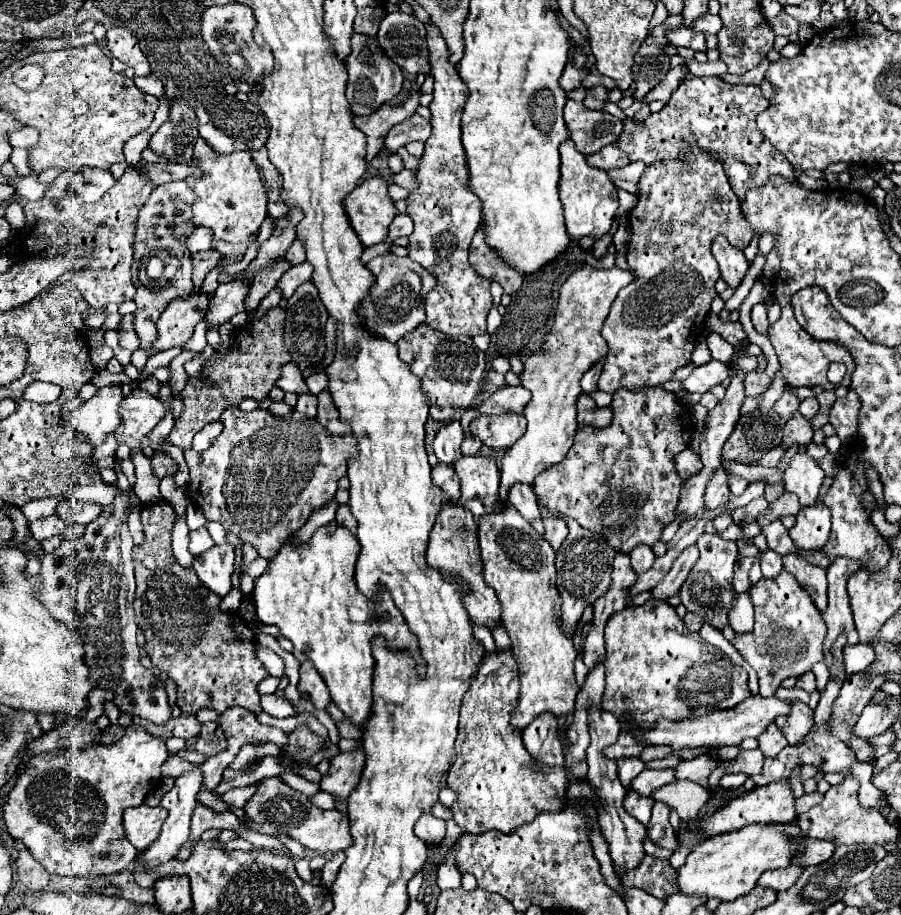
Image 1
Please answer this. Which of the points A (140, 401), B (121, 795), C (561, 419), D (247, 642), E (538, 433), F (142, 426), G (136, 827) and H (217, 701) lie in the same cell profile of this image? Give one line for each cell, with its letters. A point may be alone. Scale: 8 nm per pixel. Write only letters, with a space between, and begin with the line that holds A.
A F
B
C E
D H
G

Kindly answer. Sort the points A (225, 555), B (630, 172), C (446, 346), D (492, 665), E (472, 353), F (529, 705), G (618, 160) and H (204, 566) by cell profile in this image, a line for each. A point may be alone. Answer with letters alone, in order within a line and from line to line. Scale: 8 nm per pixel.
A H
B
C E
D
F
G

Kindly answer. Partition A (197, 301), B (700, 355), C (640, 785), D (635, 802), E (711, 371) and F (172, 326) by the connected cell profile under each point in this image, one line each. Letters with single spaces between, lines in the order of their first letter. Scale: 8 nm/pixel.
A F
B
C
D
E

